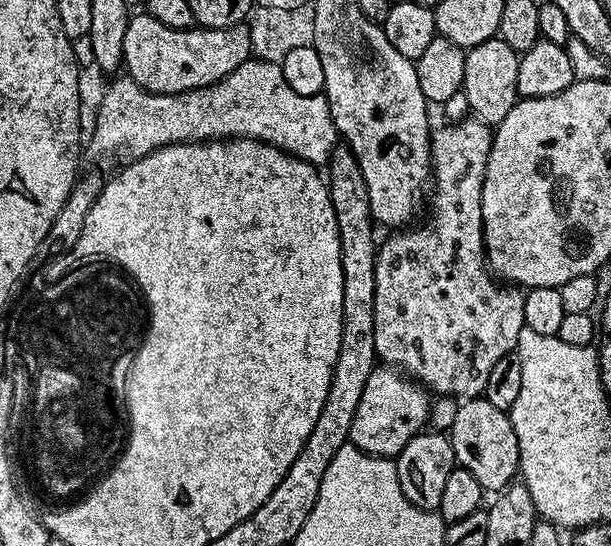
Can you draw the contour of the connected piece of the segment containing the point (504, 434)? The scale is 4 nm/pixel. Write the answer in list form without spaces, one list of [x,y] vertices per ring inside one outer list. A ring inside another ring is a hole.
[[[485,396],[467,398],[459,405],[456,418],[449,428],[454,461],[461,469],[472,472],[483,491],[501,492],[515,481],[519,473],[518,441],[507,411],[496,408]]]

